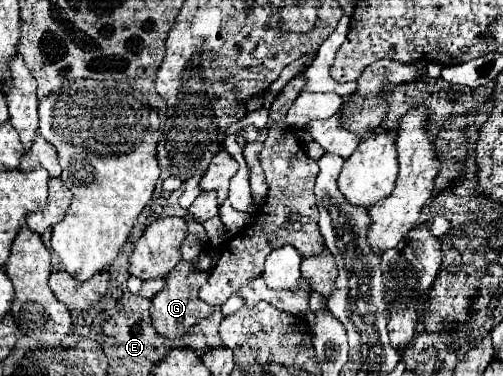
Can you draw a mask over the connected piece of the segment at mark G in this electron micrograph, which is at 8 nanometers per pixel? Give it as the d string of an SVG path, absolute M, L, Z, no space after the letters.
M179 261L169 271L165 281L167 281L167 285L151 301L151 319L153 319L153 327L159 331L159 335L165 335L169 339L179 339L195 323L199 323L201 319L205 319L213 313L213 307L207 305L205 301L201 301L199 295L197 295L201 285L207 281L207 273L195 271L191 261Z

